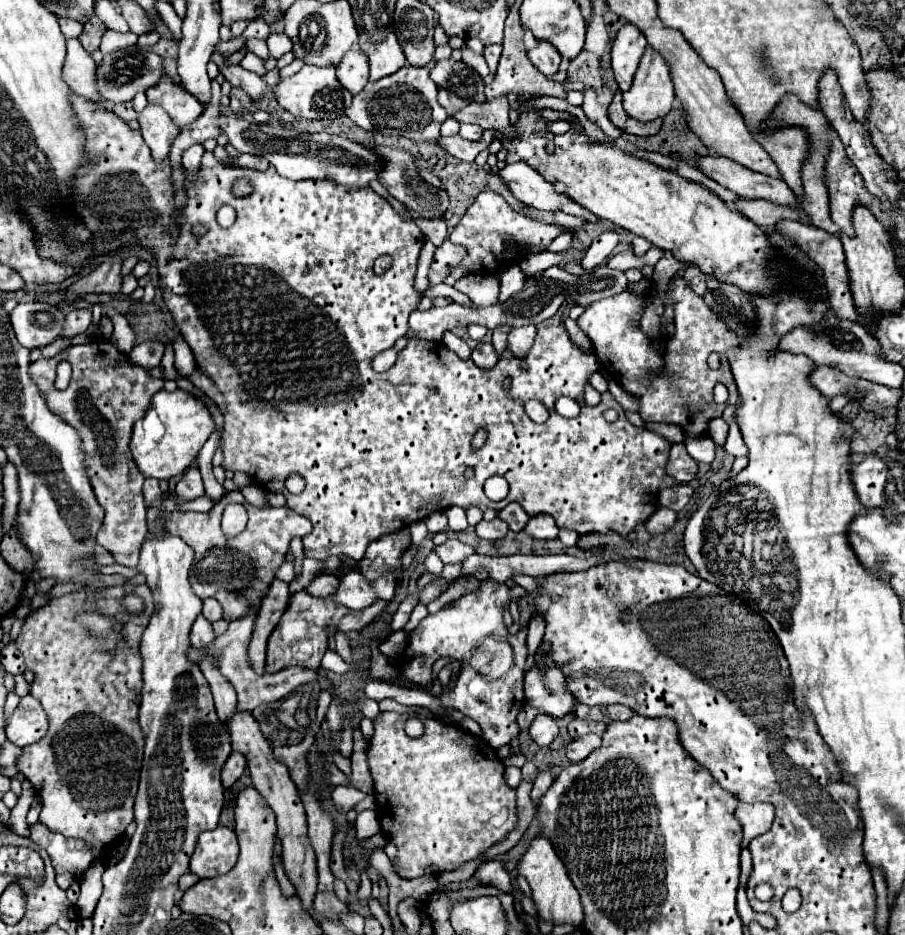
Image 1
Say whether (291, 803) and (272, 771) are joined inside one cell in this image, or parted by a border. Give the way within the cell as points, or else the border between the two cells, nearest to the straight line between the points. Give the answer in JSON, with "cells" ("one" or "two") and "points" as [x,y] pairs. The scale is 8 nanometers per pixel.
{"cells":"one","points":[[277,792]]}

